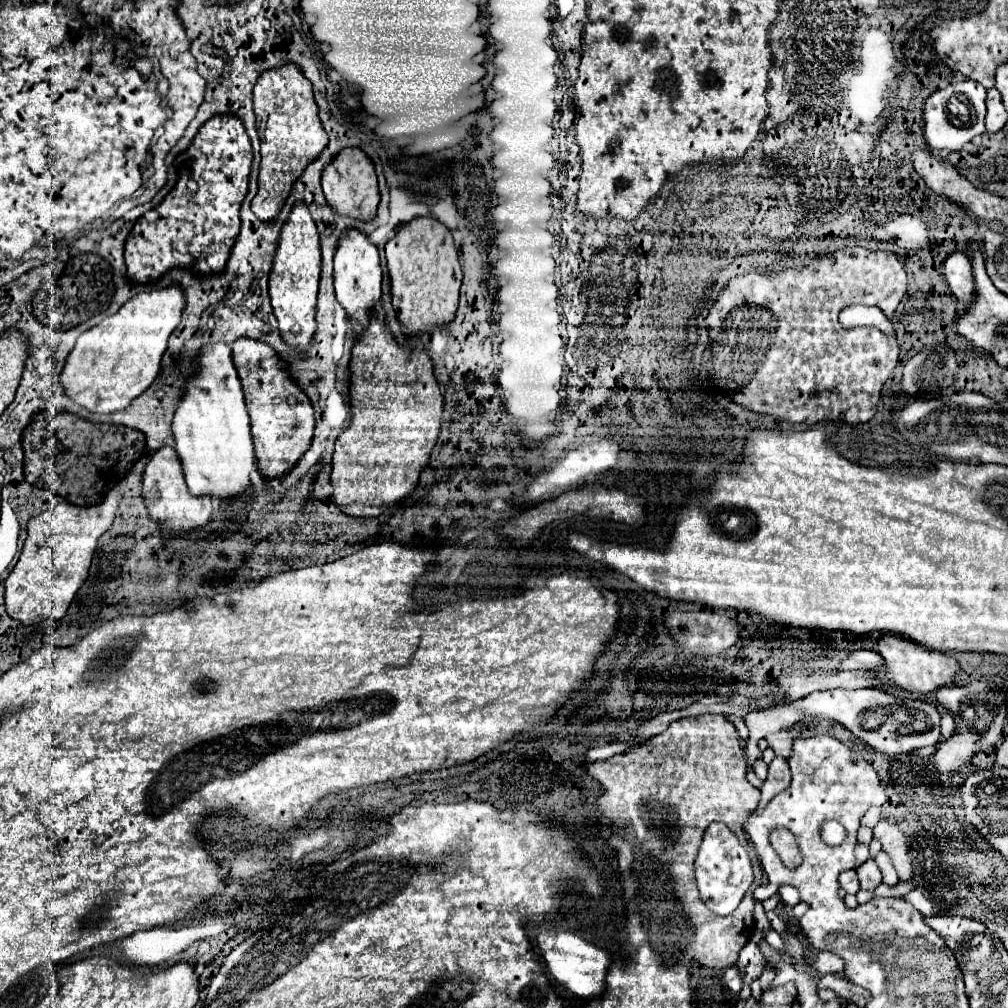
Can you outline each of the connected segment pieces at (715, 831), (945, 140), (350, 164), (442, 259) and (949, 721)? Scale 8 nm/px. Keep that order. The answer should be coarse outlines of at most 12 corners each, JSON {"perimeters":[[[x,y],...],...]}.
{"perimeters":[[[712,823],[696,857],[702,901],[730,915],[752,885],[738,837]],[[950,83],[924,105],[938,153],[962,151],[986,131],[986,89]],[[342,149],[324,169],[328,205],[372,221],[380,203],[372,161]],[[434,217],[386,243],[406,337],[454,321],[462,283],[452,231]],[[942,711],[942,739],[956,733],[952,713]]]}

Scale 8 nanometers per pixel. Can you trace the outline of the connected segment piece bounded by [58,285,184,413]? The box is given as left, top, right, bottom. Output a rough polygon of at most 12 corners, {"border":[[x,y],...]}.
{"border":[[138,293],[82,333],[58,377],[90,413],[124,411],[158,377],[184,309]]}

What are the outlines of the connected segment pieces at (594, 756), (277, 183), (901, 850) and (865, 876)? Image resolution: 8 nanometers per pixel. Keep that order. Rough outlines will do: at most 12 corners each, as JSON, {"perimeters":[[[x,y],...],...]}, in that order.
{"perimeters":[[[624,741],[608,743],[588,751],[586,761],[608,759],[624,753],[628,745]],[[290,63],[252,95],[262,143],[252,211],[274,221],[328,145],[312,83]],[[888,821],[872,833],[890,855],[900,881],[912,879],[904,833]],[[874,859],[858,871],[860,887],[874,891],[882,883],[882,873]]]}

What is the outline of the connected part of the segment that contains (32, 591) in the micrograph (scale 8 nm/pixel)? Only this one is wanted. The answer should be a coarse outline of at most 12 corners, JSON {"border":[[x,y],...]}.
{"border":[[58,503],[28,521],[6,579],[22,625],[66,615],[110,529],[100,505]]}

